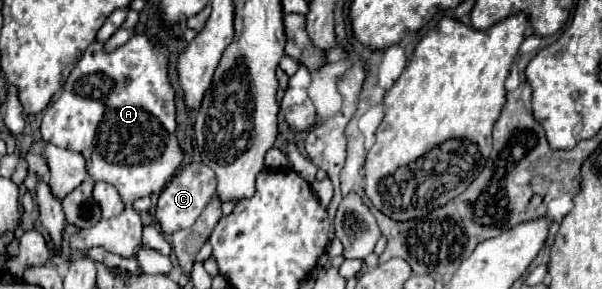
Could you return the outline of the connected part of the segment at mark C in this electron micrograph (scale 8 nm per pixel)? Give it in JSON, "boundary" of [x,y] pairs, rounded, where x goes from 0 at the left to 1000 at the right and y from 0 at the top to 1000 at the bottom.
{"boundary":[[[317,561],[304,574],[264,671],[261,761],[267,775],[267,796],[274,810],[287,810],[291,796],[314,789],[331,754],[331,740],[341,727],[344,699],[350,699],[350,685],[357,678],[357,651],[360,651],[360,623],[350,581],[344,581],[334,561]]]}

